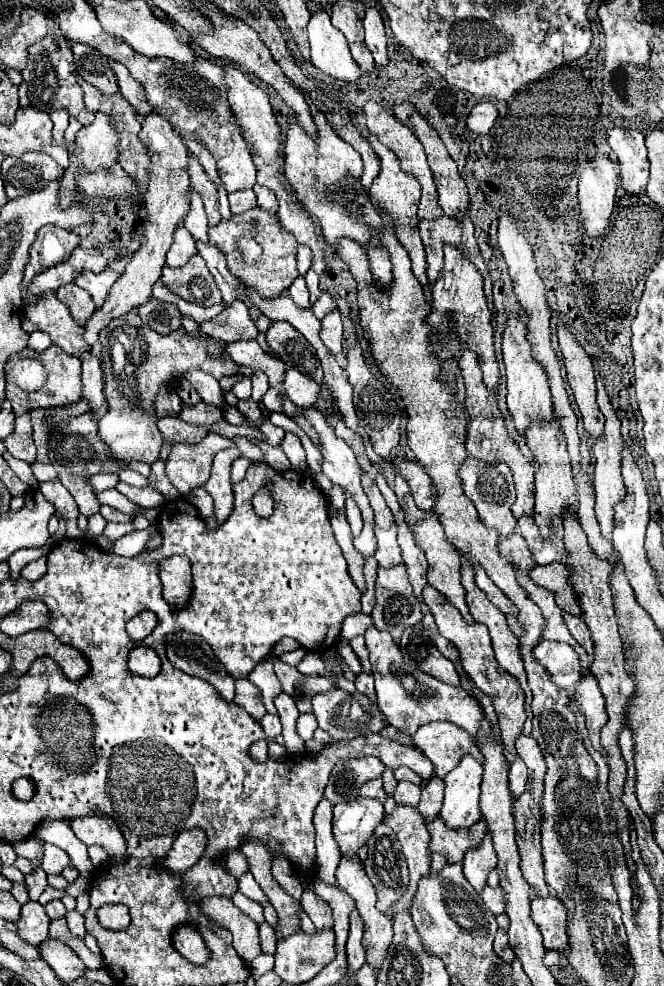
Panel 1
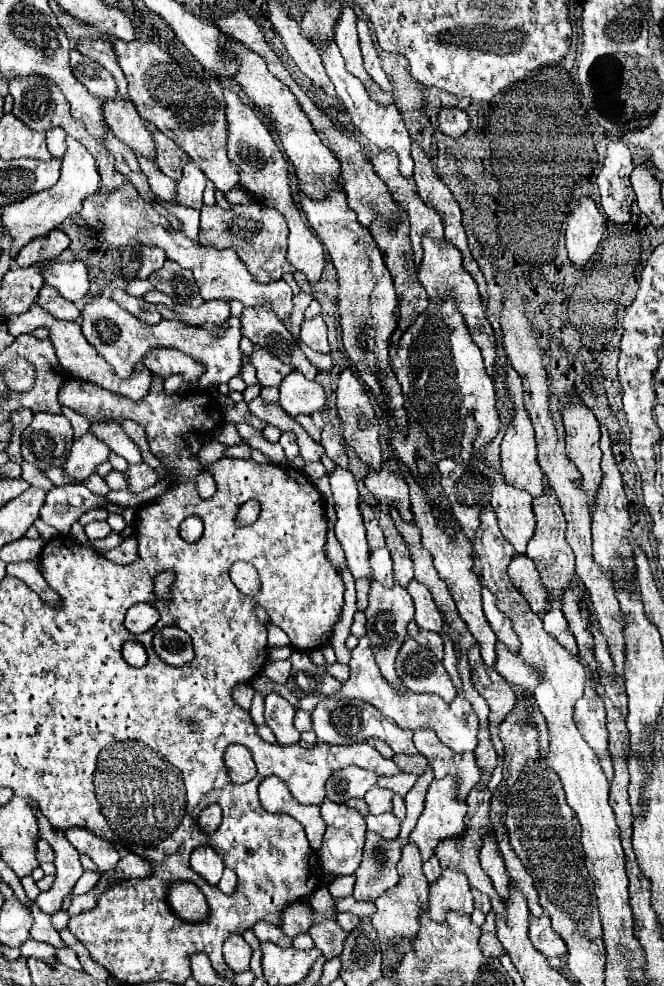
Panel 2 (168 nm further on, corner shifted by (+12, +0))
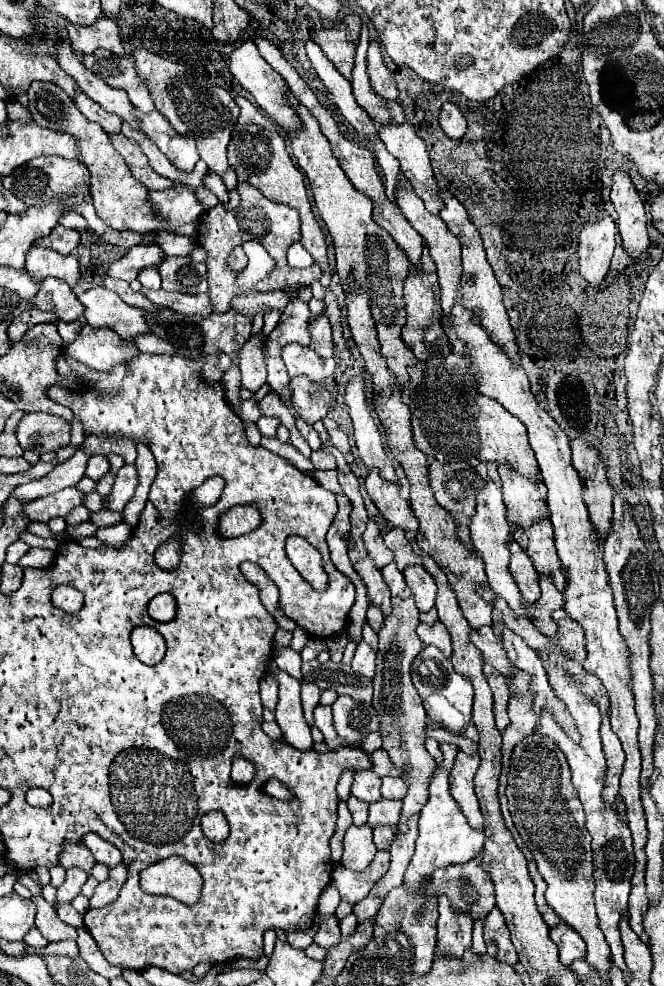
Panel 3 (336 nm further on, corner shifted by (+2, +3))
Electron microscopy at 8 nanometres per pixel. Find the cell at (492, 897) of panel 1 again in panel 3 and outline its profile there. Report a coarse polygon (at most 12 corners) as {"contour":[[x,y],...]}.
{"contour":[[475,921],[471,951],[479,956],[486,953],[484,921]]}

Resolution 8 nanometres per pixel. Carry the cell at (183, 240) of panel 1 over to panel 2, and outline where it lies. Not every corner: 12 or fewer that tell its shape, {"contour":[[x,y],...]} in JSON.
{"contour":[[142,246],[140,276],[148,278],[168,260],[158,246]]}

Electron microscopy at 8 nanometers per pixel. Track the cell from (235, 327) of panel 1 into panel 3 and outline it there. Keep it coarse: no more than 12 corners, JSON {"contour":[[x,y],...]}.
{"contour":[[146,289],[142,293],[160,307],[182,315],[210,315],[206,293]]}

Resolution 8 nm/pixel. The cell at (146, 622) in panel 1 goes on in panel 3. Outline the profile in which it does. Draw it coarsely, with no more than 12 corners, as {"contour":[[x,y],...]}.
{"contour":[[170,593],[156,595],[148,605],[154,621],[176,617],[176,599]]}

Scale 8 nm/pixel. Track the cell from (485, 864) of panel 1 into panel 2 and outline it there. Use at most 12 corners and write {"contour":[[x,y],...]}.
{"contour":[[444,868],[430,884],[430,916],[446,910],[472,914],[474,900],[464,872]]}

